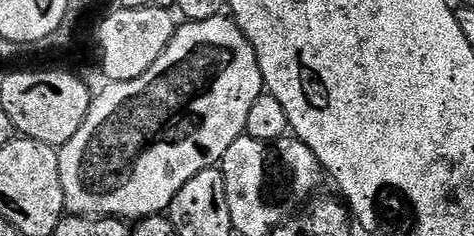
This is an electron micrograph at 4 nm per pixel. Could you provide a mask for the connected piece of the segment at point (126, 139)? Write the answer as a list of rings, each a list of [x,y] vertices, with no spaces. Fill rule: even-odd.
[[[231,16],[200,22],[184,21],[169,40],[165,52],[161,52],[161,56],[157,56],[157,60],[153,60],[153,68],[149,68],[149,72],[137,76],[137,80],[112,82],[104,87],[100,94],[98,91],[92,97],[91,107],[85,116],[85,124],[81,124],[81,128],[77,128],[77,136],[73,136],[73,140],[69,140],[64,146],[58,147],[61,188],[65,192],[67,214],[84,214],[87,218],[98,216],[124,220],[154,218],[170,211],[173,196],[177,196],[177,192],[181,192],[181,188],[185,188],[185,184],[189,180],[193,180],[193,176],[197,176],[197,172],[205,172],[218,167],[222,163],[225,152],[229,152],[229,144],[233,144],[233,140],[244,137],[245,120],[249,120],[249,111],[252,110],[254,102],[265,92],[257,52],[253,48],[253,44],[249,44],[249,40],[241,32],[239,25],[235,23],[234,17]]]

